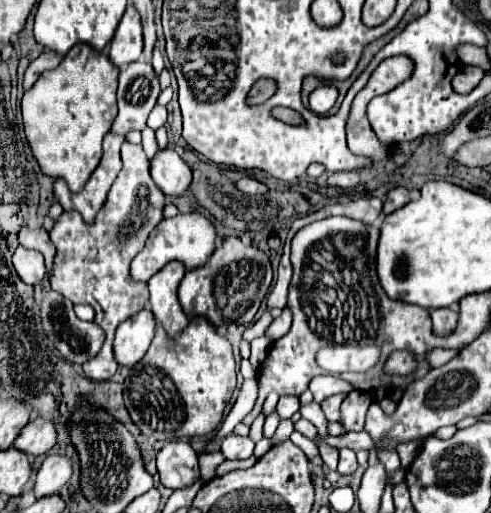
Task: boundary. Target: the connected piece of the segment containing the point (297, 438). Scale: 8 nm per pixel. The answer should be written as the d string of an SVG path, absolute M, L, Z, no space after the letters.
M294 430L293 433L290 435L290 440L300 449L302 449L302 451L309 459L318 455L319 453L318 448L313 440L306 438L296 430Z

